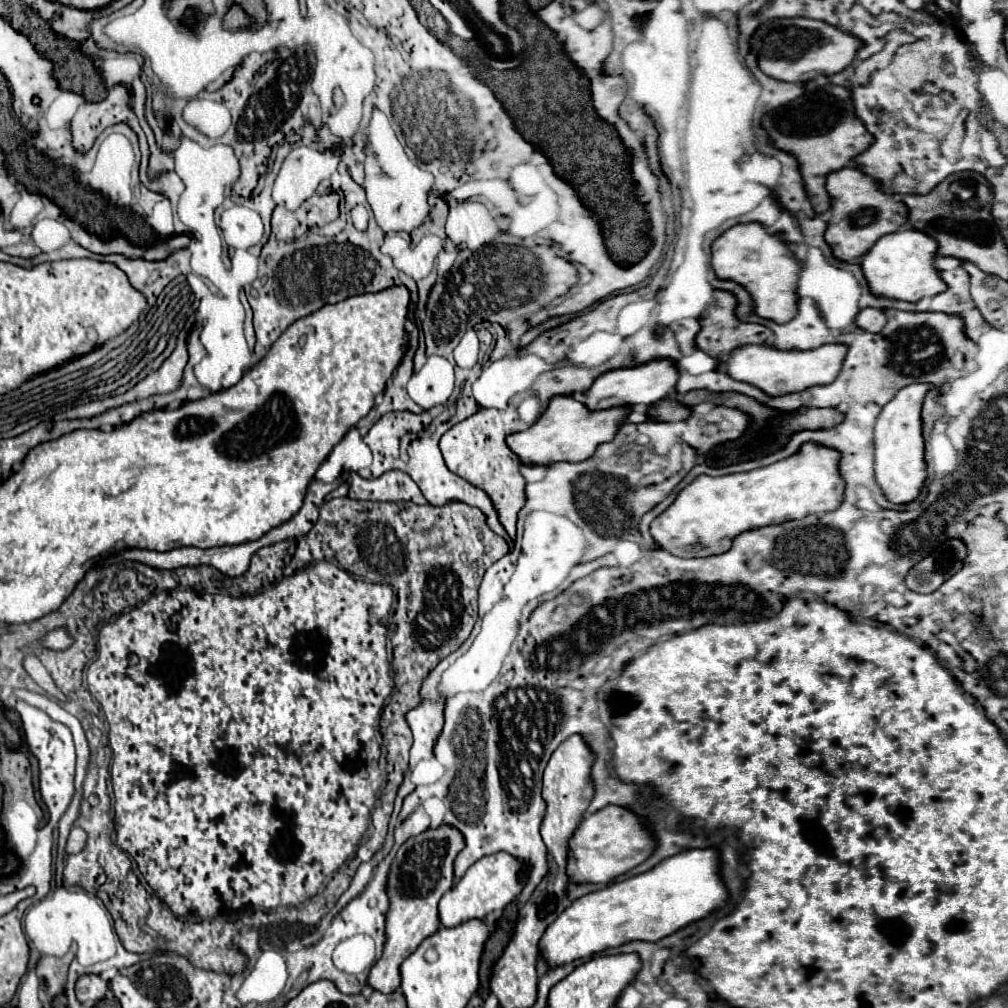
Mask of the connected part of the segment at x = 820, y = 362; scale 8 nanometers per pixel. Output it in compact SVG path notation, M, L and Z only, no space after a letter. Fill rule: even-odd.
M749 344L749 346L735 348L729 354L729 358L723 362L723 370L733 380L753 384L769 396L783 396L783 394L807 390L811 386L831 384L841 370L845 354L847 354L847 346L843 346L843 344L825 344L815 350L807 350L807 352L799 352L799 350L783 352L783 350L777 350L771 346L763 346L763 344L761 346Z

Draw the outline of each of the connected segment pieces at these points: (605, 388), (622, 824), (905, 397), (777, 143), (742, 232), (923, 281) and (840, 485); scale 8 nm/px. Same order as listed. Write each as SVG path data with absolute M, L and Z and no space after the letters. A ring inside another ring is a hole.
M653 360L641 366L633 366L633 368L611 370L593 382L593 386L585 392L583 404L589 410L607 410L607 408L617 408L617 406L631 408L637 404L653 406L675 388L677 380L679 380L679 372L671 360Z
M603 808L603 812L587 814L569 838L567 876L575 884L607 884L637 864L645 862L653 850L655 840L649 836L639 816L625 808Z
M911 384L881 410L875 424L875 476L885 496L895 504L911 502L919 496L927 476L921 436L921 404L931 384Z
M821 84L811 92L805 92L785 108L767 112L761 120L761 126L767 130L773 148L797 158L805 192L815 214L825 214L827 204L831 204L831 200L827 200L827 190L823 188L823 176L847 166L851 158L855 158L871 144L871 136L863 128L863 122L853 116L849 92L843 86L835 84Z
M737 224L723 232L711 244L711 264L719 280L735 280L741 284L755 304L755 314L765 320L773 320L777 324L785 324L795 316L797 294L795 284L799 278L799 262L791 252L787 252L787 244L779 234L767 232L761 224Z
M901 228L875 242L875 246L861 258L859 266L873 296L917 302L925 296L943 292L943 284L939 284L939 276L935 276L935 268L931 268L931 260L935 258L935 240L927 240L923 232Z
M805 444L799 454L765 468L717 478L699 476L679 490L673 504L651 522L649 532L659 548L679 558L723 554L731 548L731 540L741 532L839 508L845 482L839 476L837 466L839 452Z

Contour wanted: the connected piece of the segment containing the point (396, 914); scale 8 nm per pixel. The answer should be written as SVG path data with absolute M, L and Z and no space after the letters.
M445 824L435 830L425 830L419 836L409 838L393 858L387 876L387 896L389 896L389 910L385 918L385 944L383 956L375 962L369 972L367 984L383 994L391 994L399 988L399 964L411 956L417 946L439 928L437 918L437 904L439 898L451 890L453 884L453 860L463 848L463 836L455 832L455 828L447 828Z

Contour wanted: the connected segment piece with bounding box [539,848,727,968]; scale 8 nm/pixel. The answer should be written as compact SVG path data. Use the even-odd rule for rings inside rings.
M685 850L663 860L649 872L613 882L573 900L541 936L539 964L557 968L633 940L657 942L689 922L705 918L727 902L727 890L717 868L717 850Z

